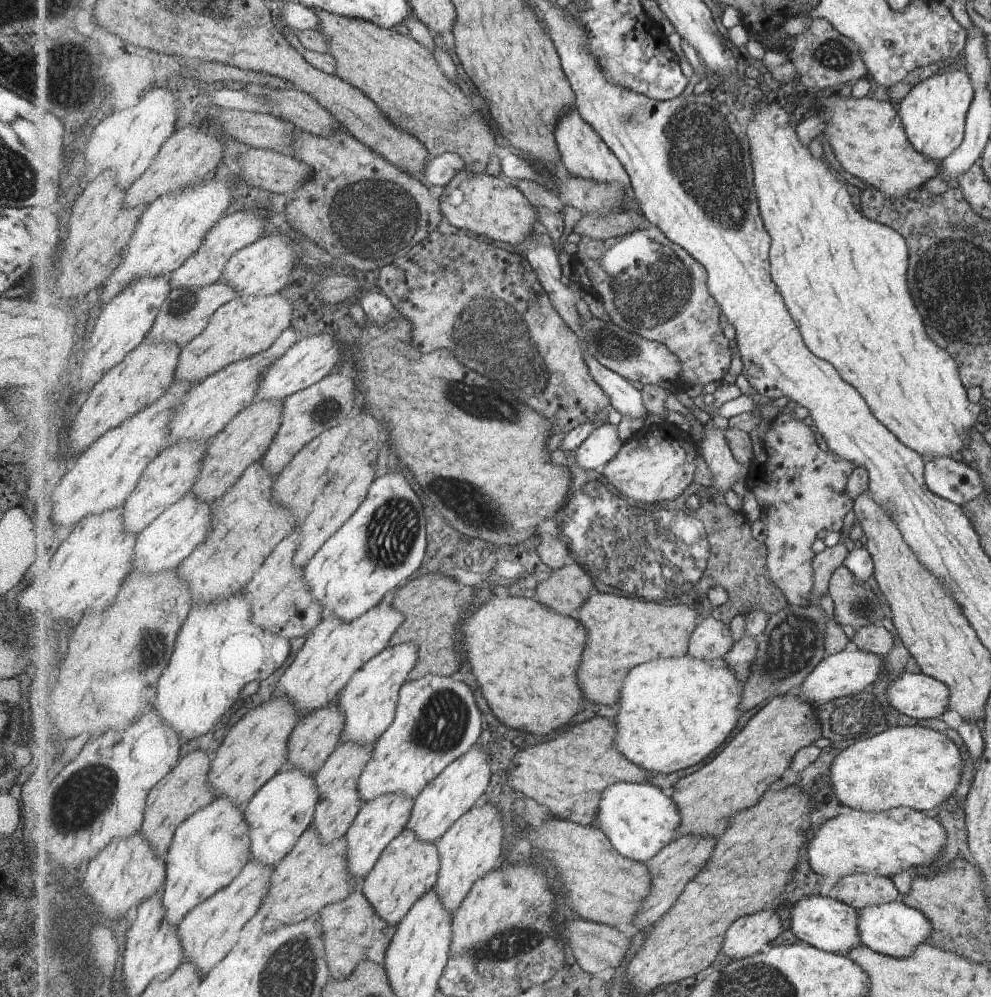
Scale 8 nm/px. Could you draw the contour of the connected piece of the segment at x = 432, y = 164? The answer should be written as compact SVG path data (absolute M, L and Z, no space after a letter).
M446 152L430 159L422 170L421 179L427 185L446 187L459 172L467 168L467 162L460 154Z

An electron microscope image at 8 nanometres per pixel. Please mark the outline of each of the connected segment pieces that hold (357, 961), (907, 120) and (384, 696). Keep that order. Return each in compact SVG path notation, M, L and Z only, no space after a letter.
M361 889L350 894L345 900L331 903L319 912L318 918L323 922L327 962L331 970L331 979L342 981L351 978L355 969L367 961L385 964L386 952L396 935L398 926L387 924Z
M934 69L927 78L917 82L898 102L901 126L909 144L929 160L943 160L961 142L964 131L964 118L969 108L971 86L965 76L965 70L937 71Z
M407 642L388 646L357 671L340 694L337 702L345 714L345 728L341 741L355 744L371 744L378 741L392 727L397 716L397 704L401 688L409 681L409 674L417 668L419 644Z

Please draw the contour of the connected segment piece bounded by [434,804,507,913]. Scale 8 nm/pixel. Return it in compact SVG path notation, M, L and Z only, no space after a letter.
M483 804L481 808L475 806L453 824L449 832L438 841L441 870L434 888L449 912L456 912L461 903L467 899L477 880L487 876L501 858L501 854L504 854L501 842L503 842L503 825L505 826L506 822L501 814L501 808L497 808L495 804Z

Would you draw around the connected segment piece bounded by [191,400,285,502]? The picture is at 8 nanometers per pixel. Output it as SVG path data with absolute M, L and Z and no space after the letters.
M265 400L265 402L255 402L241 411L225 430L211 441L211 448L207 450L203 462L203 472L191 493L201 496L203 502L220 501L230 488L239 482L244 472L265 454L265 450L271 448L271 443L281 428L285 410L283 406L285 400Z

